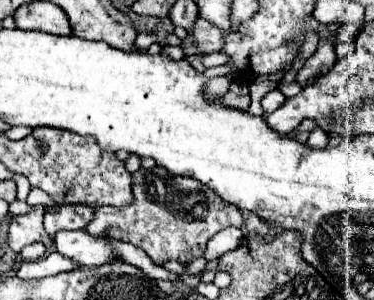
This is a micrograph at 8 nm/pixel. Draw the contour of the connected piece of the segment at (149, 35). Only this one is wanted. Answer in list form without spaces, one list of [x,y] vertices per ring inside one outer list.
[[[141,32],[139,36],[137,36],[137,46],[139,46],[139,50],[141,52],[147,52],[147,48],[151,46],[151,44],[155,44],[155,42],[159,42],[159,38],[157,38],[157,34],[153,34],[153,32]]]

